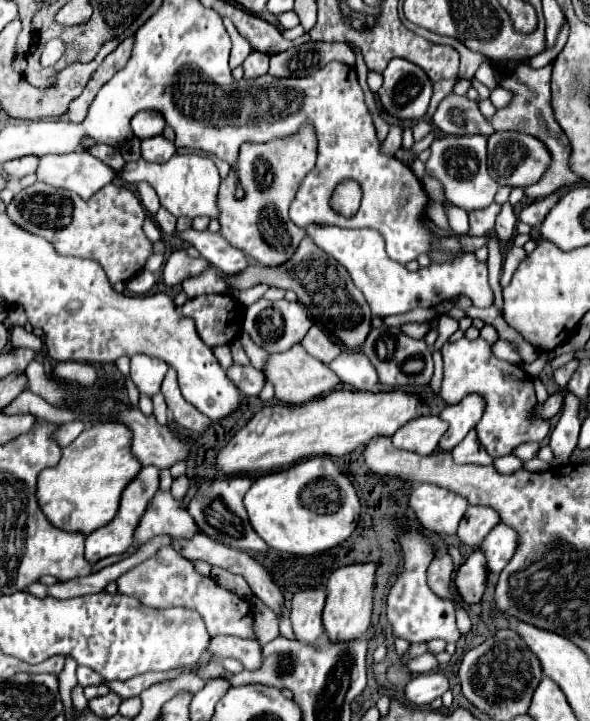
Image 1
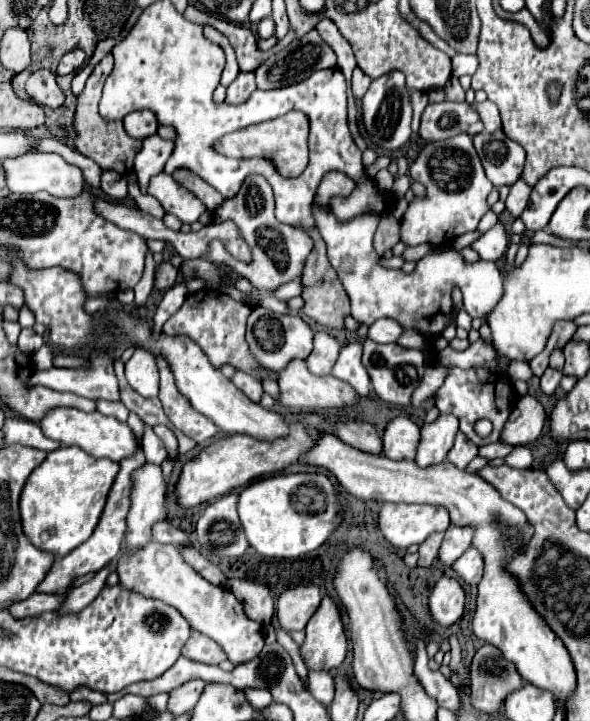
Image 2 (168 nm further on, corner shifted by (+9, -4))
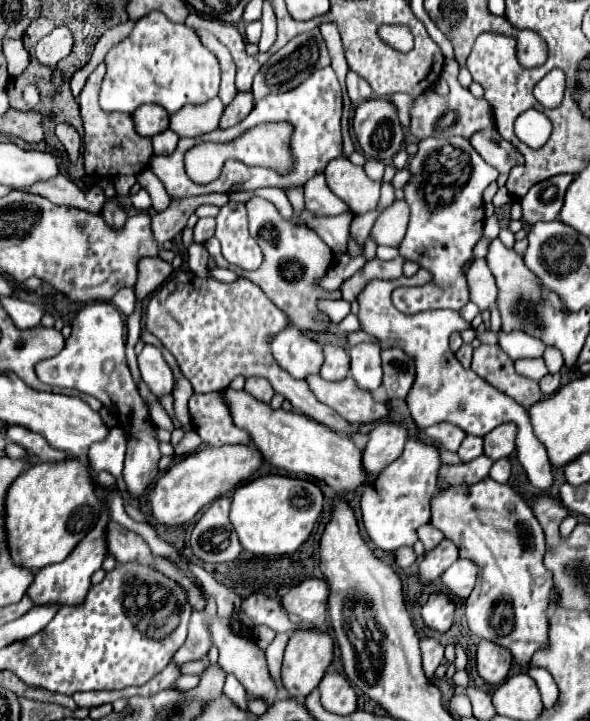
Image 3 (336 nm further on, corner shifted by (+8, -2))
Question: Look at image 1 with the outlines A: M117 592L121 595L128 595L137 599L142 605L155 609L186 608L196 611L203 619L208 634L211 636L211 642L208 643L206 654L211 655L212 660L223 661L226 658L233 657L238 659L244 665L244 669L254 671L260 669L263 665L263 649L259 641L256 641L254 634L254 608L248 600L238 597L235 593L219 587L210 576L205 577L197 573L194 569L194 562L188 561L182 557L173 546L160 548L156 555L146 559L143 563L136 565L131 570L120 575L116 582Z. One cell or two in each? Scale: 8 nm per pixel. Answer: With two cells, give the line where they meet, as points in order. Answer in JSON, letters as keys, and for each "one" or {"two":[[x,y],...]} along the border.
{"A":{"two":[[212,638],[215,635],[230,634],[255,639]]}}

